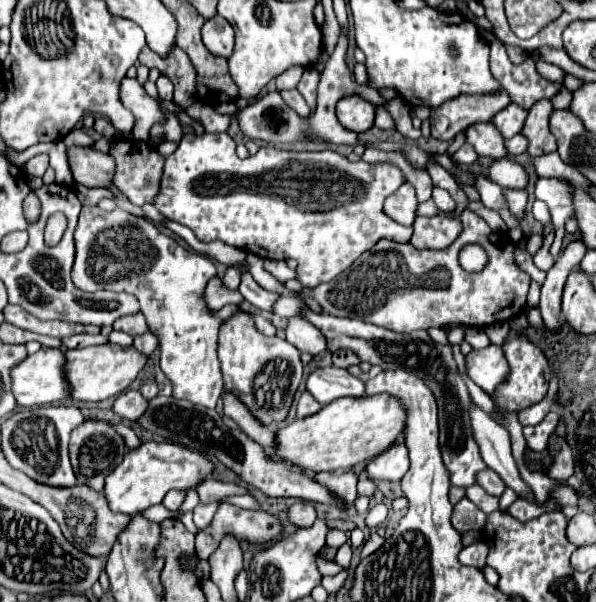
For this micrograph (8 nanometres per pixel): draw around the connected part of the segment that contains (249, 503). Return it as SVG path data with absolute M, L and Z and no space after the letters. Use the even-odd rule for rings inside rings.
M232 495L223 497L221 499L221 503L228 502L230 504L234 504L239 506L243 509L250 509L250 510L260 510L259 502L251 495Z

